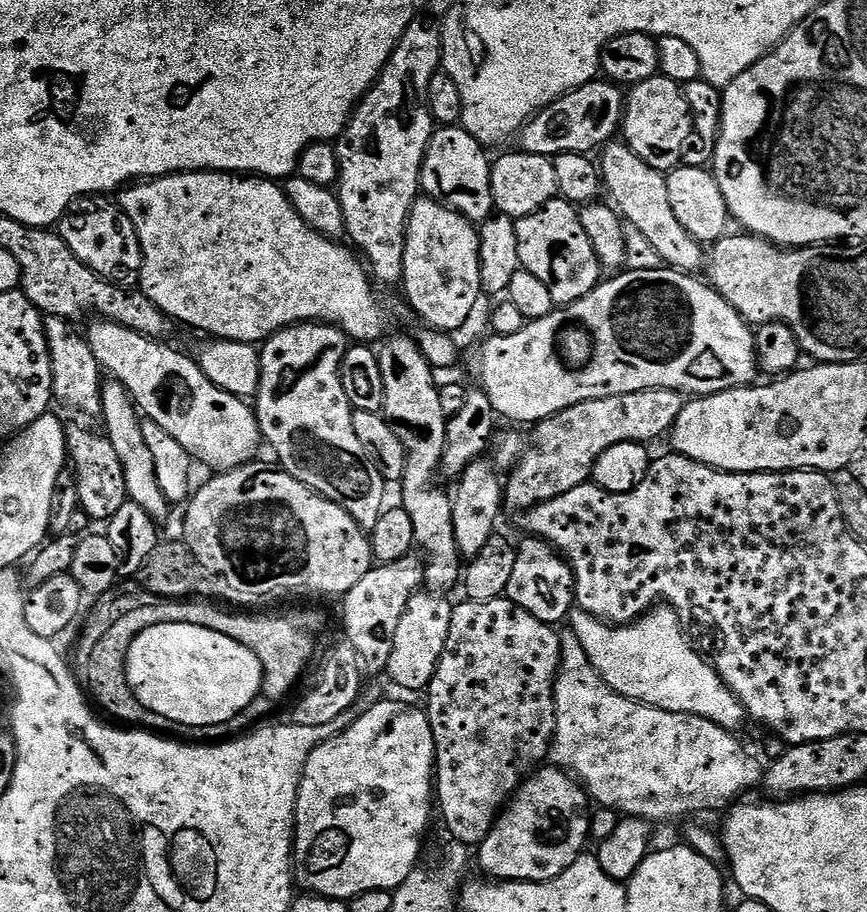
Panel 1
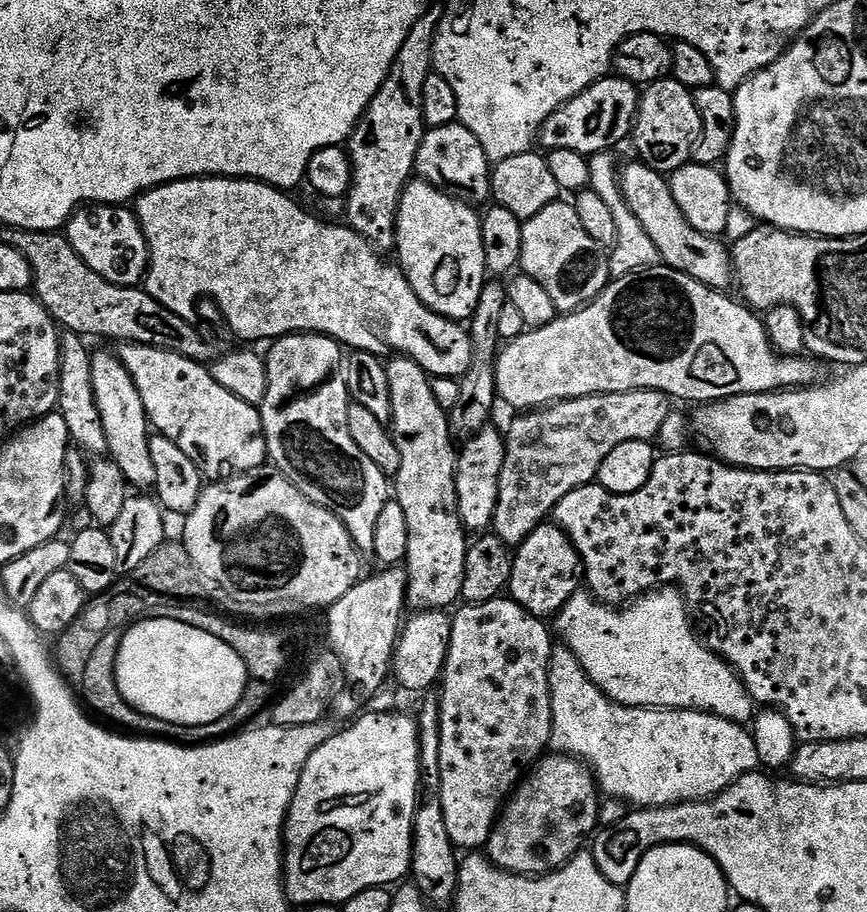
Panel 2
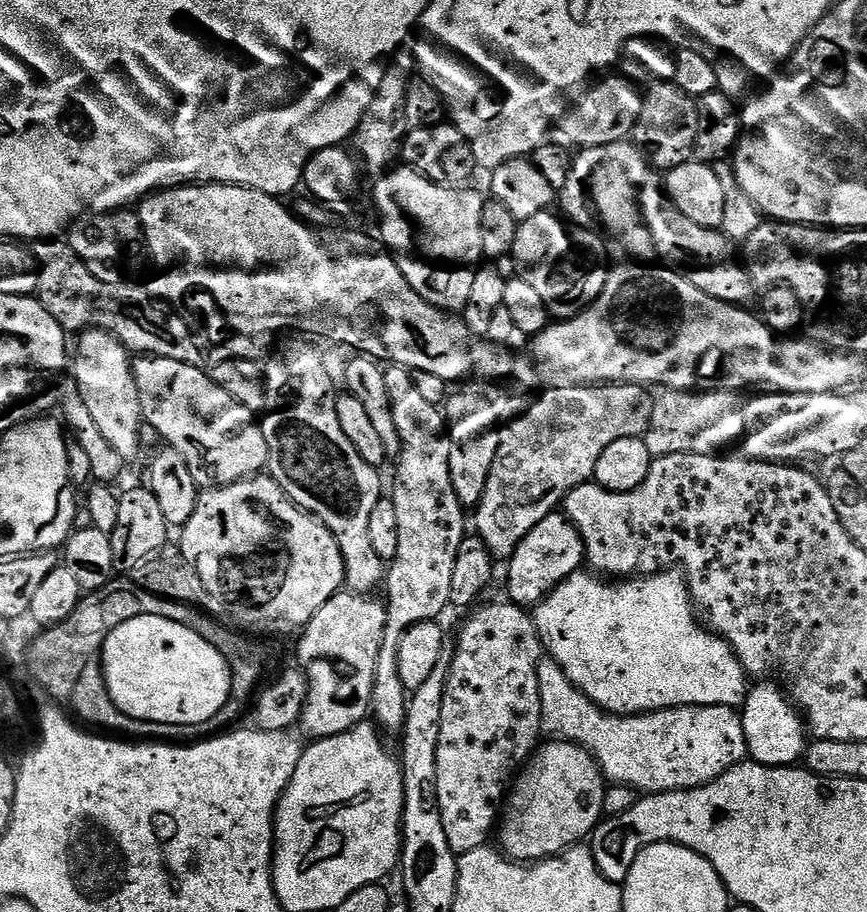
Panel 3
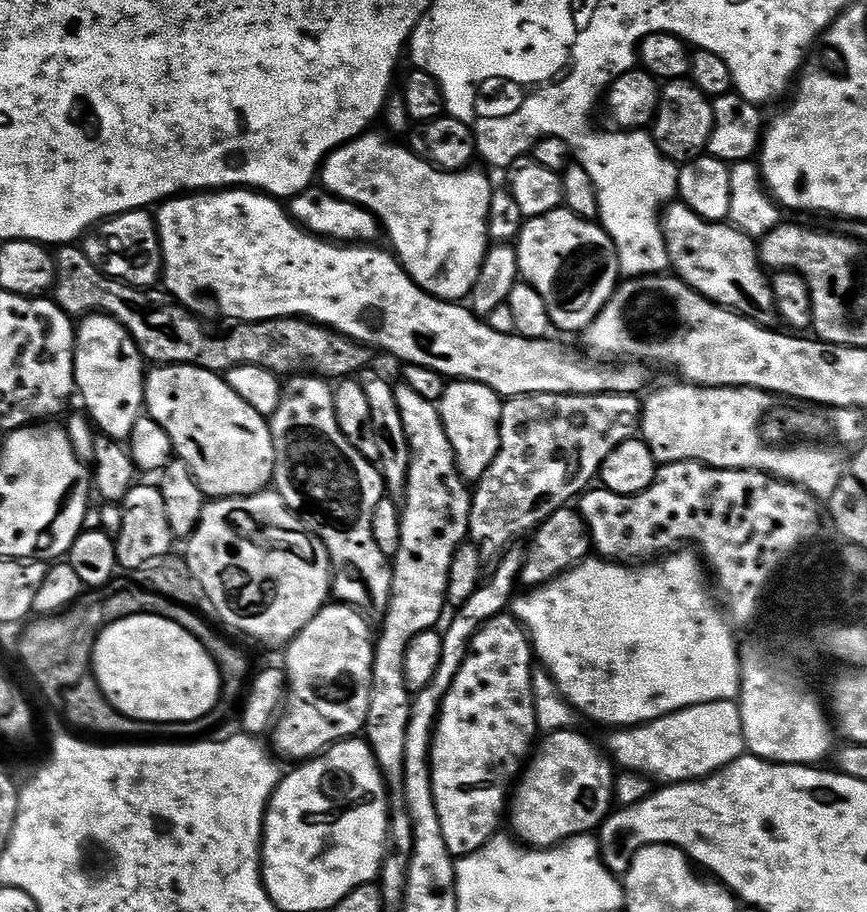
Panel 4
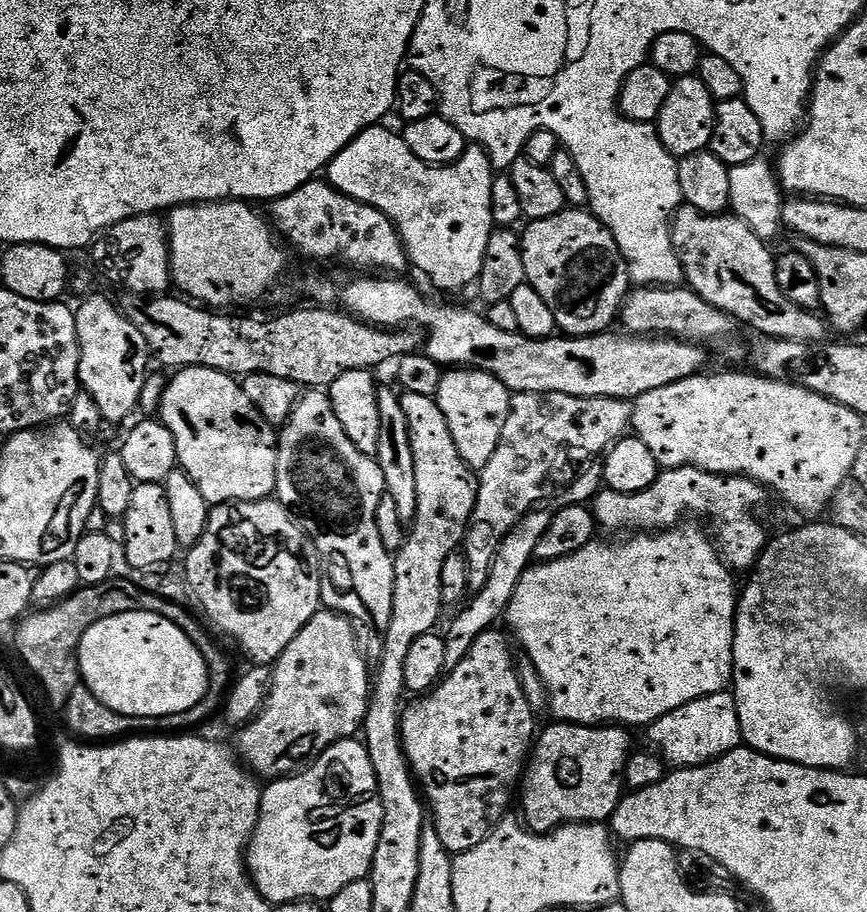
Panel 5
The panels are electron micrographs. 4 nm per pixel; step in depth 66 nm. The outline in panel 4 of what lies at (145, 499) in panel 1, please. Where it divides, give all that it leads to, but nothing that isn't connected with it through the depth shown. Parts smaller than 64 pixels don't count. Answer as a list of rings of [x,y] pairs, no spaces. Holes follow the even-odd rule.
[[[109,316],[83,317],[76,328],[74,374],[76,392],[84,399],[82,408],[88,419],[109,439],[127,441],[134,430],[134,422],[138,422],[145,411],[146,361],[131,334]]]

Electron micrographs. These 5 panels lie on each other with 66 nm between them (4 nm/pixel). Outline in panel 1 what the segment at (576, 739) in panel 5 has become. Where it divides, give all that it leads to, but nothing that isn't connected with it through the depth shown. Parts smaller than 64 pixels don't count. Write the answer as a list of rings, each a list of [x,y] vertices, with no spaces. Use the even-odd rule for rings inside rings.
[[[544,766],[532,773],[512,794],[512,799],[504,805],[496,824],[478,845],[480,868],[485,877],[496,882],[519,880],[530,884],[540,884],[543,880],[553,880],[562,874],[585,851],[584,843],[589,843],[588,821],[590,819],[590,797],[569,773],[555,767]]]

